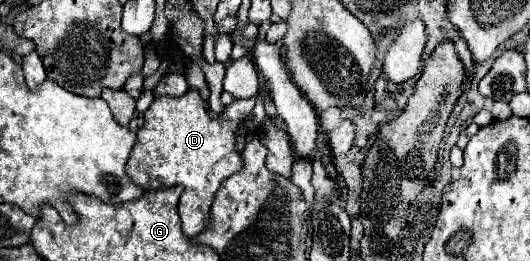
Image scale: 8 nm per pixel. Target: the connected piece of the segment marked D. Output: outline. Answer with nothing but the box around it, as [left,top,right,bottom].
[126,88,256,238]

